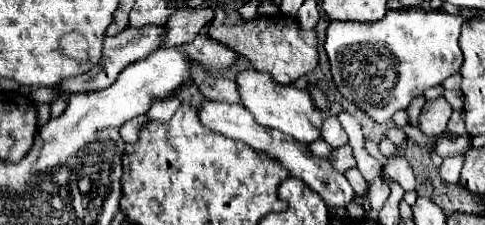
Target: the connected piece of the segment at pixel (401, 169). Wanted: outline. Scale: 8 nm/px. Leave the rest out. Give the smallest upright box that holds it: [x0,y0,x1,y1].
[382,142,416,192]

